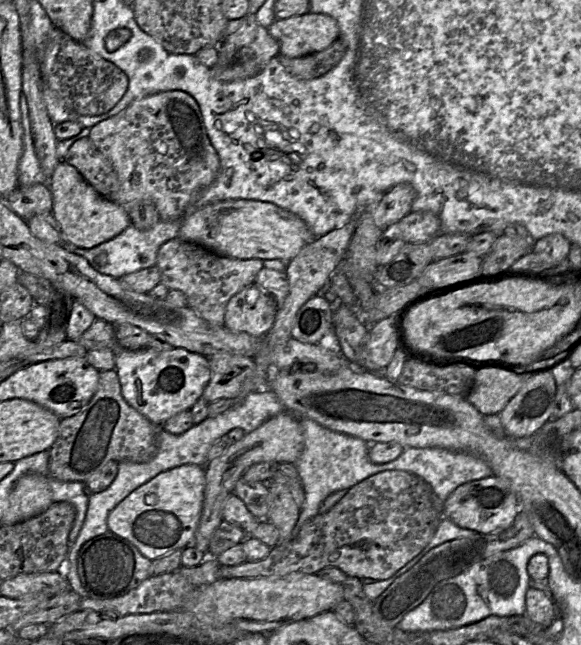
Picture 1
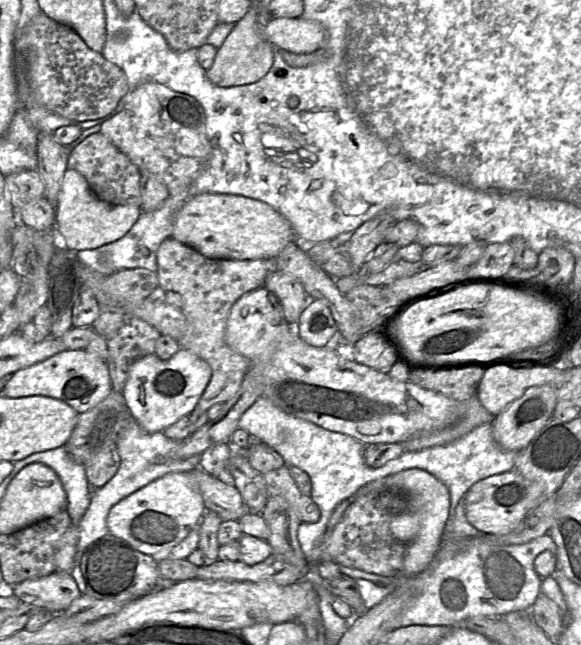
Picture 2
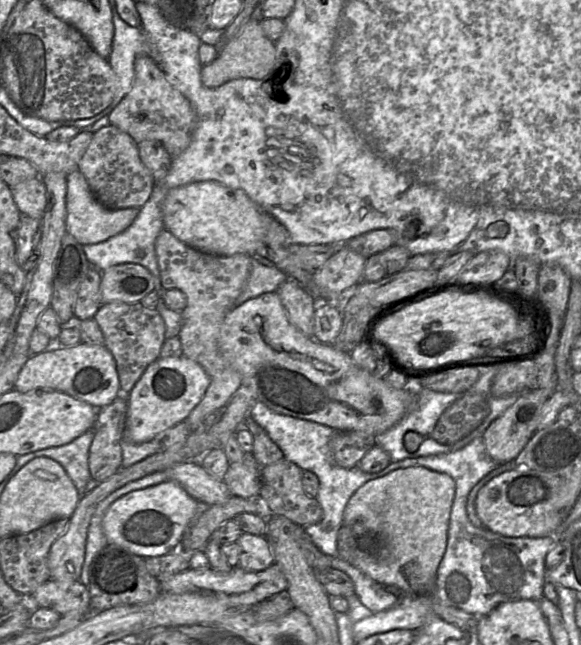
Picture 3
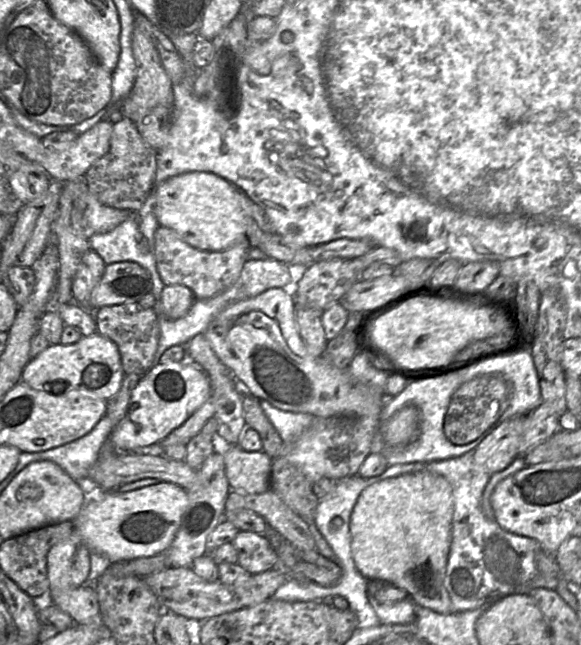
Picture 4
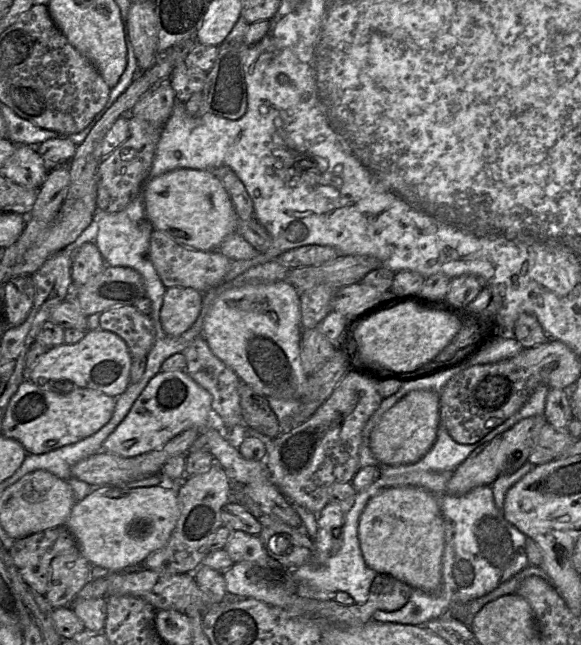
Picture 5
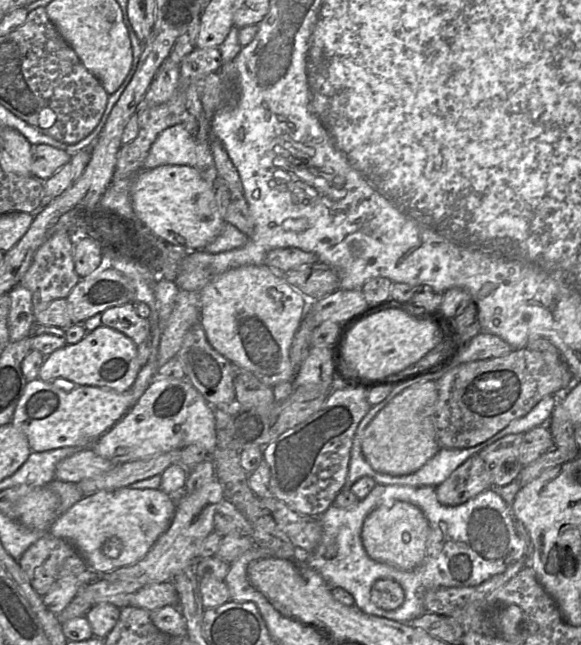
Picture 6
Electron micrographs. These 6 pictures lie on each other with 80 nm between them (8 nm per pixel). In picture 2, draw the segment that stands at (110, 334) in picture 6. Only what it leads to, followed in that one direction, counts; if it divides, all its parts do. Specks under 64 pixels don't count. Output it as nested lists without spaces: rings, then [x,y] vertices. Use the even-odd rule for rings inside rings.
[[[66,349],[41,362],[15,371],[6,380],[1,395],[9,398],[48,396],[65,402],[78,413],[83,413],[101,402],[111,390],[107,362],[86,352],[85,349]]]

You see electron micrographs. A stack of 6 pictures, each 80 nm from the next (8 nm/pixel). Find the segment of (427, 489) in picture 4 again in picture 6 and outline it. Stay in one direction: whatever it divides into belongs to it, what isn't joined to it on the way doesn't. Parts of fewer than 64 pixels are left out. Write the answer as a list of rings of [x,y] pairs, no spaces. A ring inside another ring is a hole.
[[[395,501],[377,507],[366,516],[361,539],[371,559],[411,571],[424,559],[429,532],[429,522],[420,508],[408,502]]]

